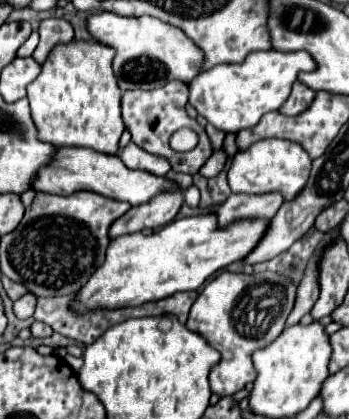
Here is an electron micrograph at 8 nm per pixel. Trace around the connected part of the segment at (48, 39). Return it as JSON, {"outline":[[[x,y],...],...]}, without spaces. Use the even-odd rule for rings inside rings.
{"outline":[[[46,19],[46,21],[42,21],[38,33],[40,33],[40,43],[38,43],[38,47],[36,47],[36,51],[34,51],[32,57],[34,57],[40,65],[48,59],[50,51],[52,51],[56,45],[60,45],[60,43],[70,43],[70,41],[74,39],[72,25],[70,25],[68,21],[64,21],[64,19]]]}

